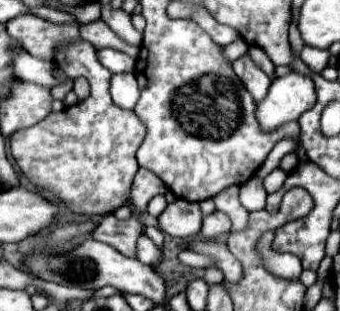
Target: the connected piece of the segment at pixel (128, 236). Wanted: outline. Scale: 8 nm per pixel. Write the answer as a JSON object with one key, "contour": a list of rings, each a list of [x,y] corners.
{"contour":[[[105,215],[99,227],[91,235],[95,241],[107,243],[115,247],[119,253],[135,257],[135,243],[141,233],[143,233],[143,223],[137,217],[121,221],[115,215]]]}

